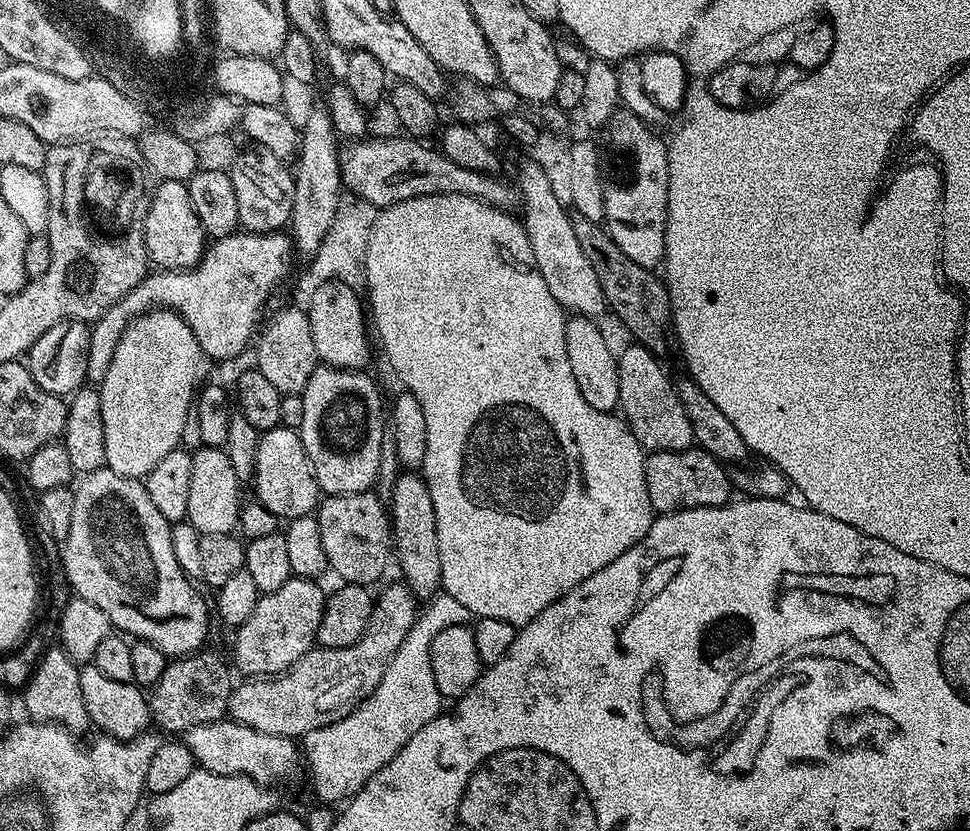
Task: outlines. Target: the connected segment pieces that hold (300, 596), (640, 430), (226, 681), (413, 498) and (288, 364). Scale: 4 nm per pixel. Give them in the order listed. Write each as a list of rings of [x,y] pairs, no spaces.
[[[293,578],[282,590],[261,595],[258,606],[254,606],[254,614],[234,632],[236,641],[232,644],[231,659],[237,673],[245,672],[243,675],[248,678],[278,676],[314,647],[326,599],[326,592],[318,585],[316,580]]]
[[[635,342],[629,345],[629,348],[619,349],[616,358],[620,395],[618,408],[624,423],[634,434],[636,443],[649,453],[684,452],[693,447],[690,418],[686,418],[686,410],[676,393],[673,377],[664,373],[660,365],[663,363],[650,350]]]
[[[201,650],[173,659],[166,670],[162,670],[162,678],[151,685],[147,693],[148,710],[157,729],[165,728],[168,732],[183,734],[194,726],[206,726],[206,722],[218,722],[229,715],[228,703],[234,687],[234,672],[227,659],[224,661],[208,651]]]
[[[412,470],[401,471],[394,482],[394,490],[390,494],[390,519],[392,522],[392,543],[394,545],[395,563],[400,563],[403,583],[413,592],[417,601],[427,602],[441,591],[442,562],[438,554],[438,526],[434,518],[434,498],[430,498],[430,490],[426,486],[423,475]]]
[[[295,307],[278,313],[268,325],[265,323],[254,344],[255,368],[285,396],[303,393],[306,382],[310,382],[310,374],[314,374],[314,370],[318,367],[314,334],[310,334],[308,313],[303,307]]]

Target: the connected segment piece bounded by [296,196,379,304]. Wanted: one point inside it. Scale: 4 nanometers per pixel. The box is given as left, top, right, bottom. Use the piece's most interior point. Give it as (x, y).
(340, 257)

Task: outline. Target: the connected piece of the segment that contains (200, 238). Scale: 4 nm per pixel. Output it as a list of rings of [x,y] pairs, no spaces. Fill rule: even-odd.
[[[182,180],[159,181],[151,197],[152,201],[142,225],[149,261],[160,270],[194,268],[198,261],[204,259],[206,233],[200,226],[198,214],[194,214],[187,183]]]

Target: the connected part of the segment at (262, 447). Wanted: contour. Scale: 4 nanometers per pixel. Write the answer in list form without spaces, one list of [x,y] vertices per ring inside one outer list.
[[[281,426],[260,433],[255,484],[255,499],[281,521],[287,522],[299,516],[311,516],[317,511],[322,493],[314,478],[314,470],[310,466],[306,446],[302,446],[302,438],[297,429]]]

